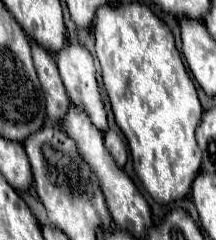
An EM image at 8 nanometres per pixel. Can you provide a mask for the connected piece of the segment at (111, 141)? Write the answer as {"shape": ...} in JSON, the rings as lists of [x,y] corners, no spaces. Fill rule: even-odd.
{"shape":[[[111,129],[105,133],[105,147],[111,153],[111,157],[115,159],[115,163],[119,167],[123,167],[125,161],[127,161],[127,147],[125,147],[123,139],[115,131],[111,131]]]}

